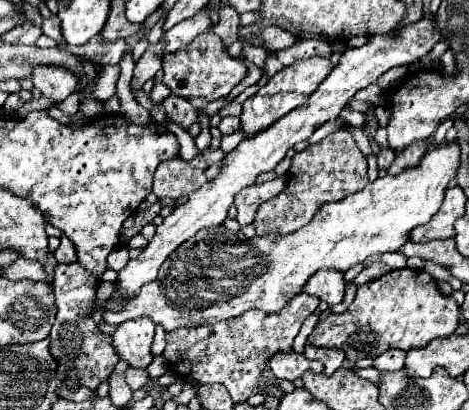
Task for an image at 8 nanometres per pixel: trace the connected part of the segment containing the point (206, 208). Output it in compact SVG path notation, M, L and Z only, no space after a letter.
M423 18L417 22L417 26L411 26L409 30L401 30L401 38L387 38L387 36L373 36L365 46L361 48L347 48L341 56L339 66L321 82L317 92L313 92L305 104L297 106L297 110L291 110L281 122L275 122L265 130L265 134L257 134L257 138L245 138L231 154L223 158L221 172L215 176L215 180L209 180L205 186L201 186L197 192L189 196L189 200L181 206L175 206L171 216L163 220L161 226L157 226L155 236L149 240L149 244L141 250L137 258L131 258L123 270L119 270L117 276L117 292L121 300L137 296L139 288L145 282L153 282L153 278L159 272L159 266L165 262L165 258L181 246L187 238L197 234L201 228L213 228L223 224L227 218L227 210L233 204L233 198L239 190L255 184L255 178L261 172L271 172L287 154L293 144L301 140L309 140L309 136L325 122L339 118L339 112L345 108L345 104L353 98L353 94L369 84L375 84L377 78L395 68L395 66L405 66L413 64L417 58L423 58L429 54L429 50L439 42L437 30L433 30L435 18Z

